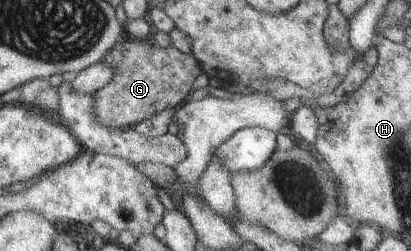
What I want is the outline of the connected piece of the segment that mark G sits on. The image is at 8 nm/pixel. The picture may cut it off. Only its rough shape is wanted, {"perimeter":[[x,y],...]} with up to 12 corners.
{"perimeter":[[121,38],[94,115],[133,127],[189,99],[193,55]]}

